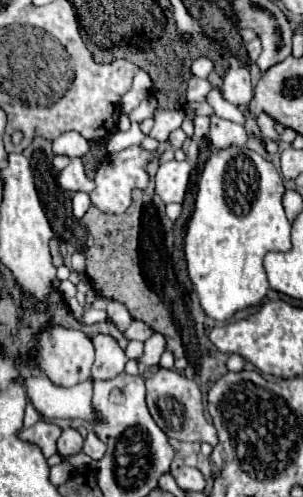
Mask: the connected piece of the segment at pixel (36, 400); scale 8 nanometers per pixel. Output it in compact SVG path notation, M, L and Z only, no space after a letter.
M47 376L23 380L27 388L27 396L37 408L37 412L47 420L57 418L81 418L85 422L93 422L99 414L91 408L93 388L91 382L81 382L71 388L55 386Z

